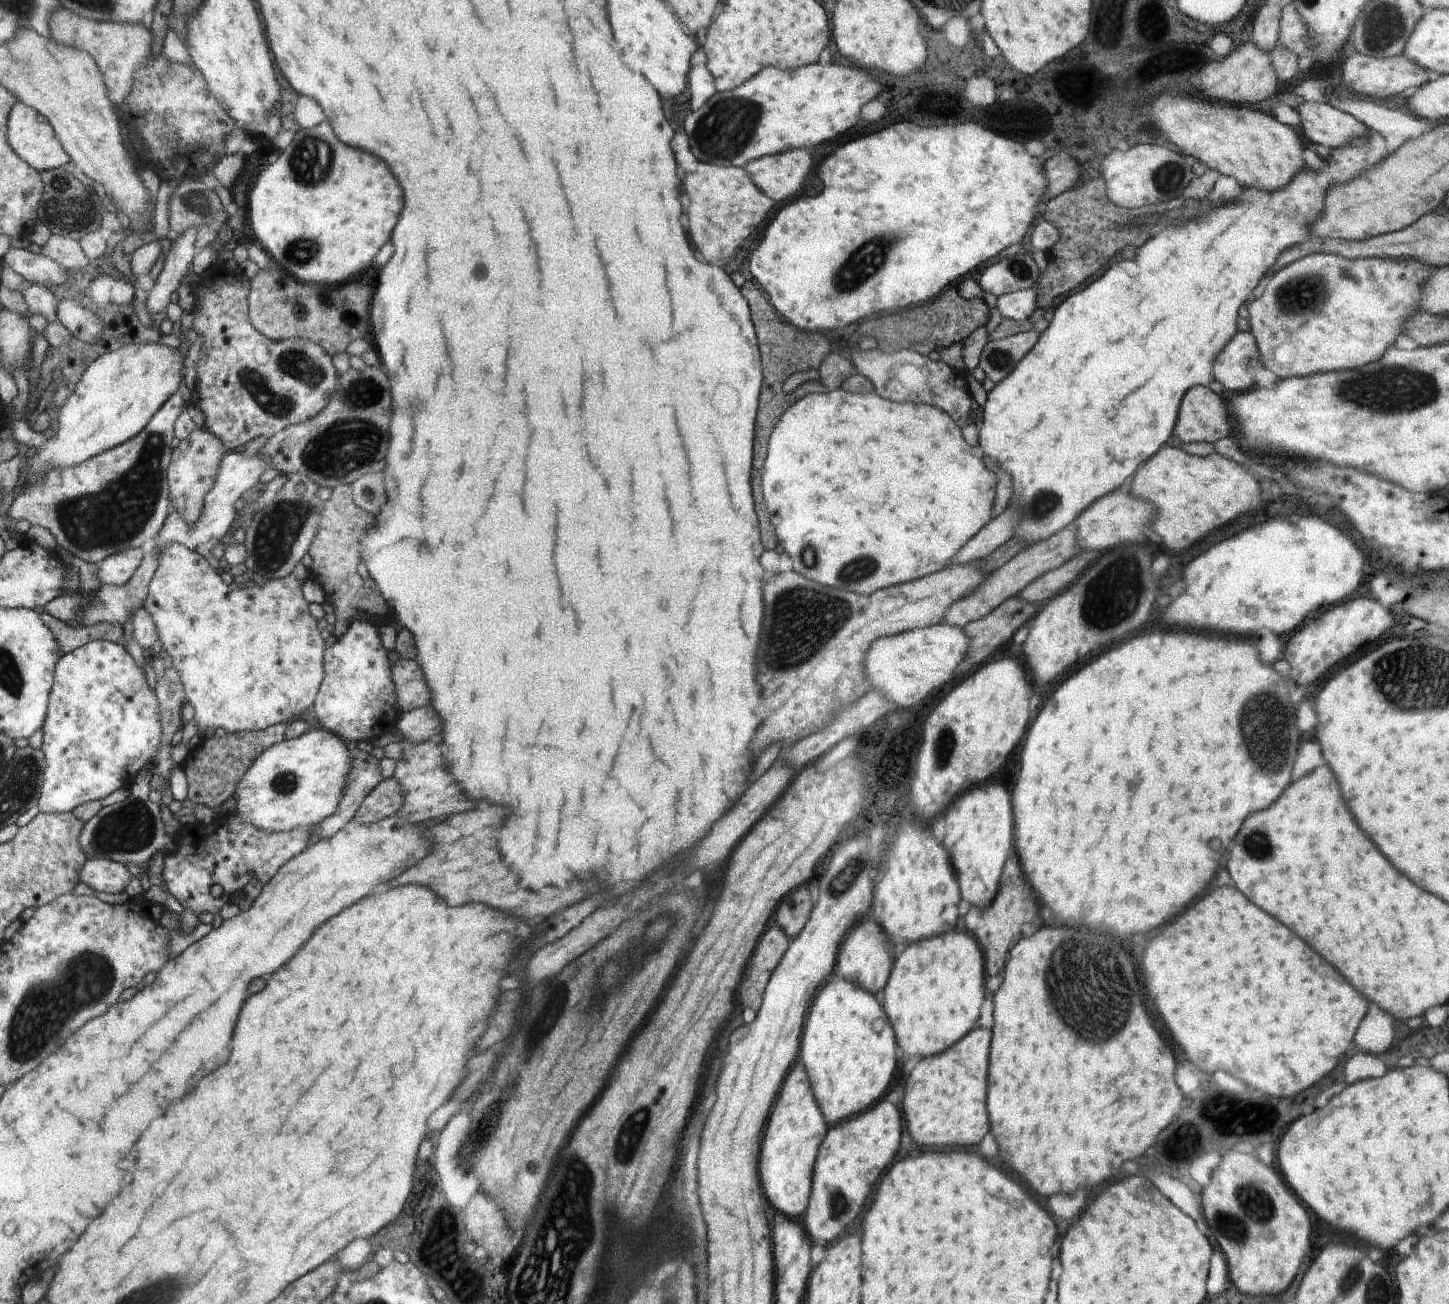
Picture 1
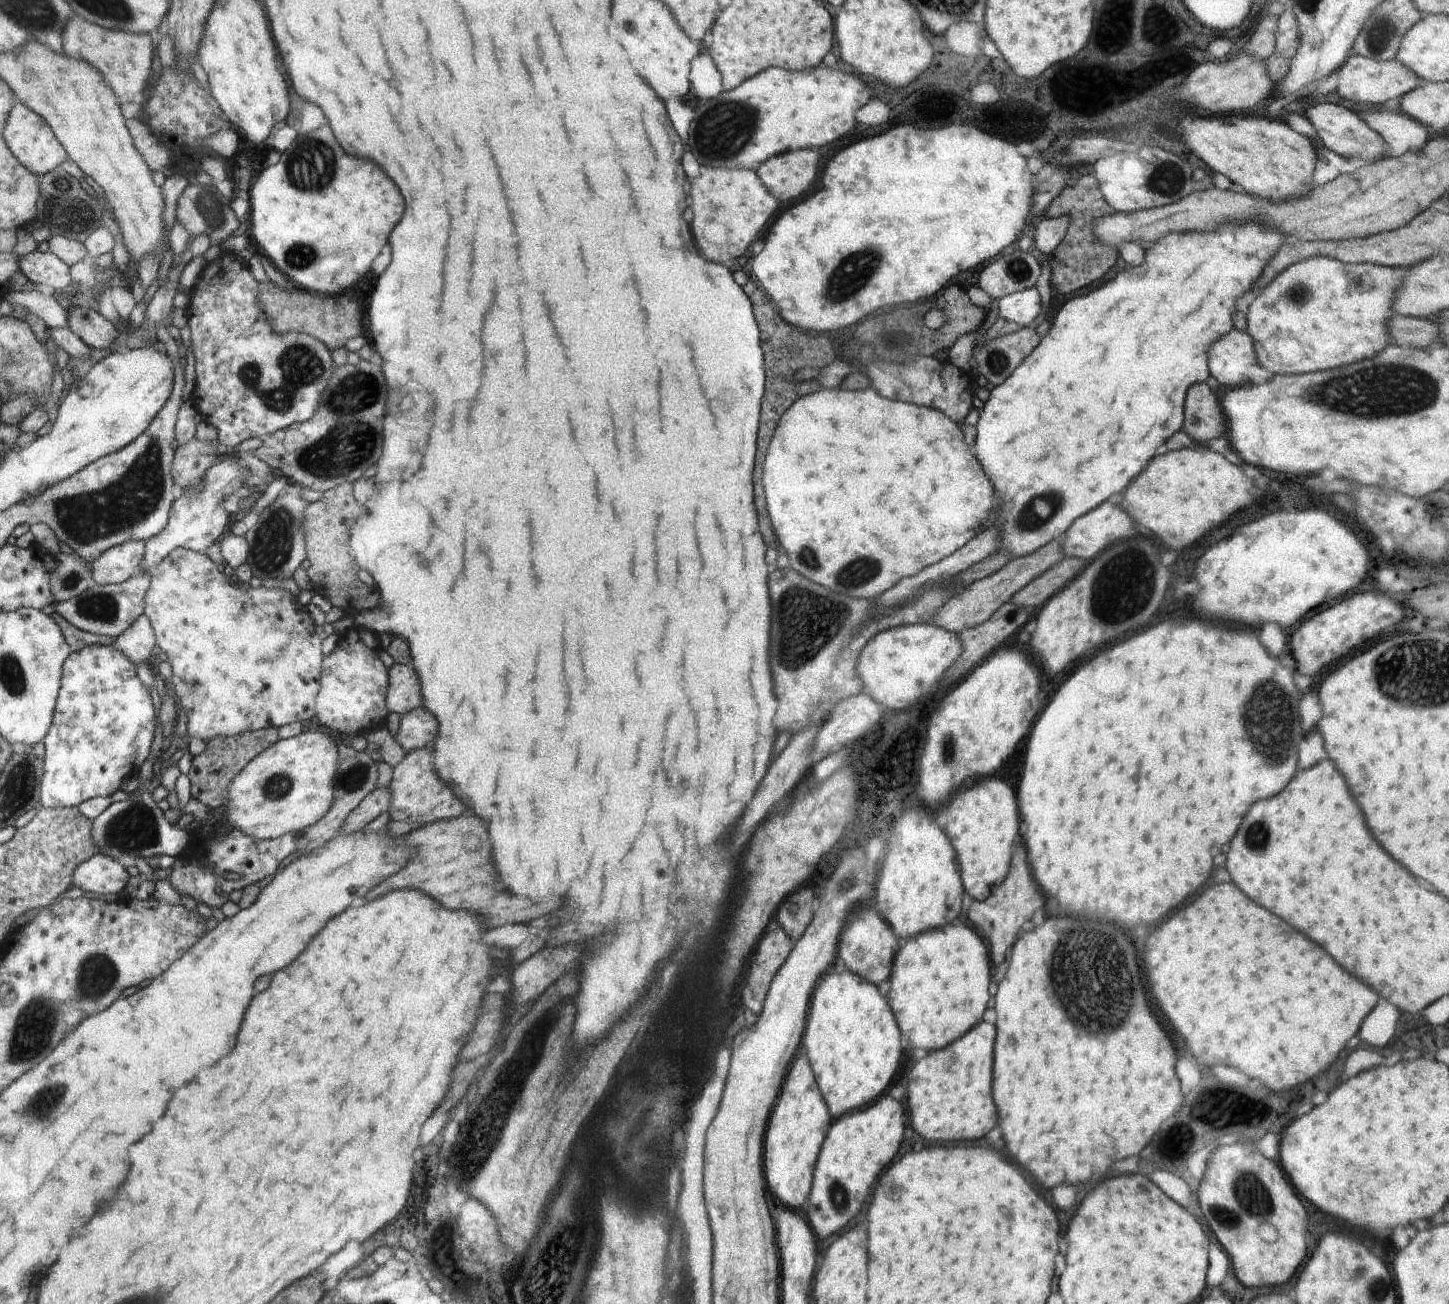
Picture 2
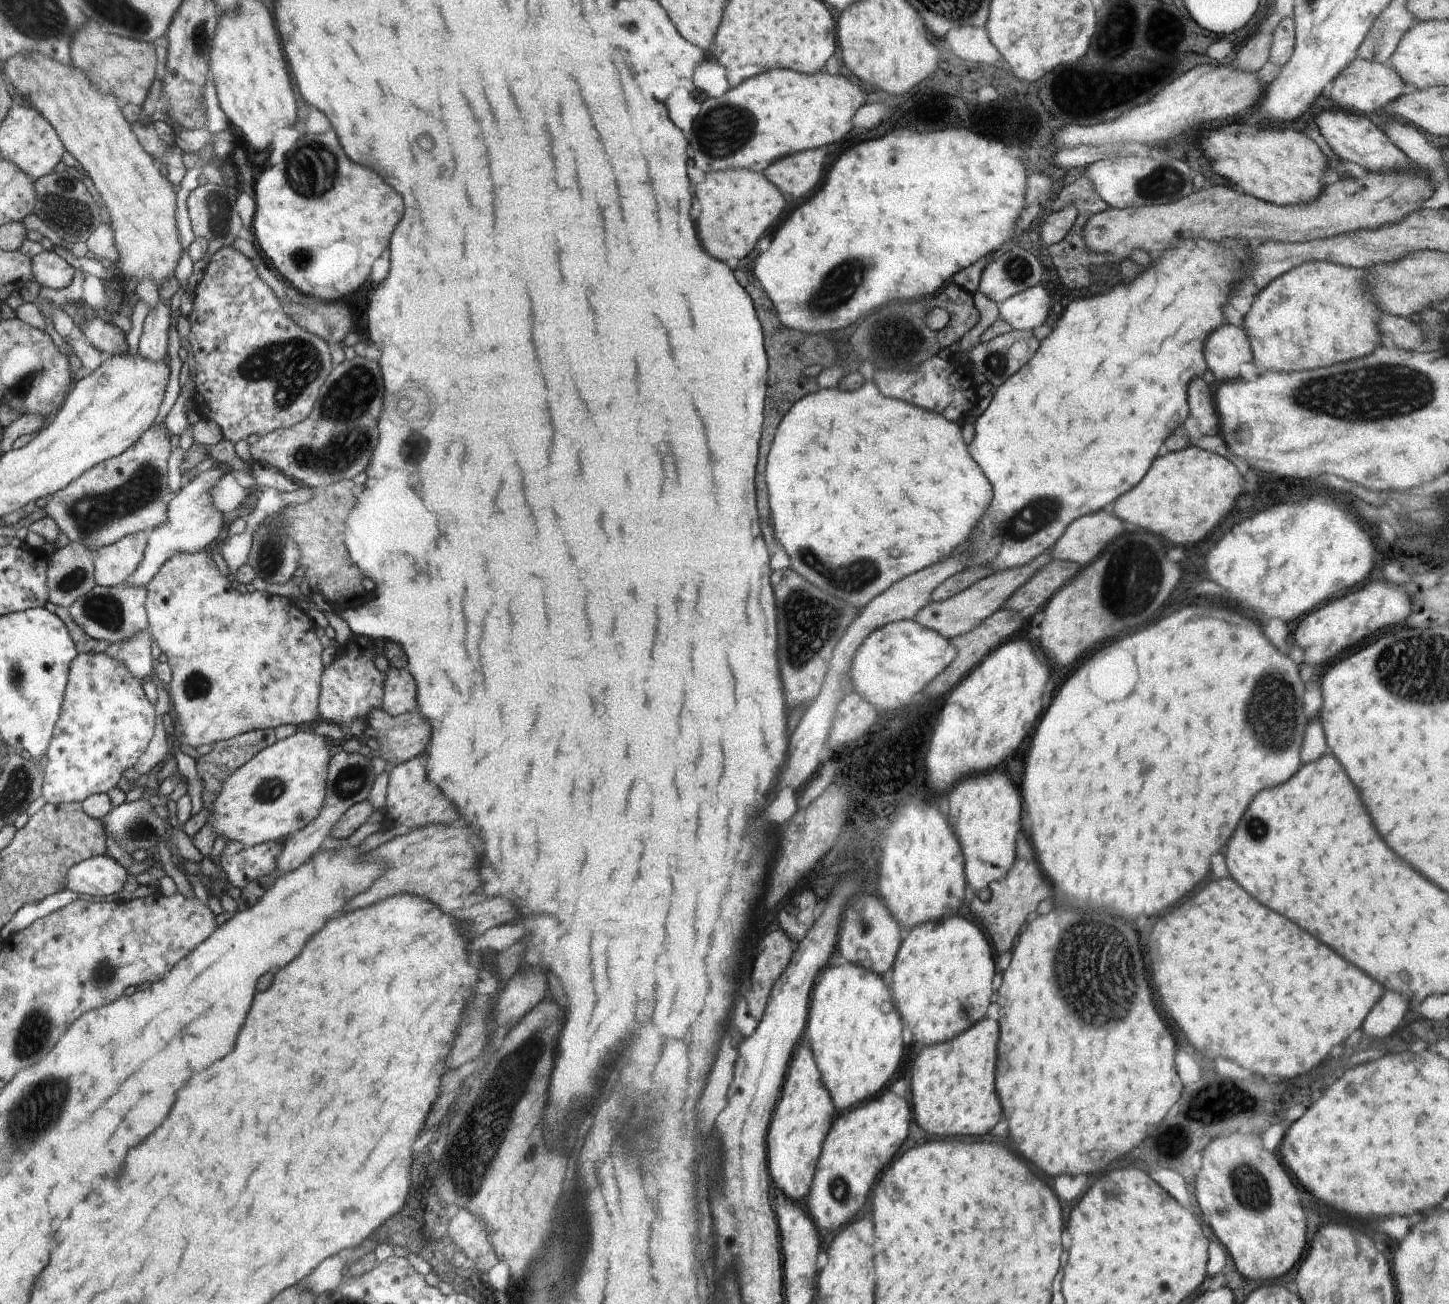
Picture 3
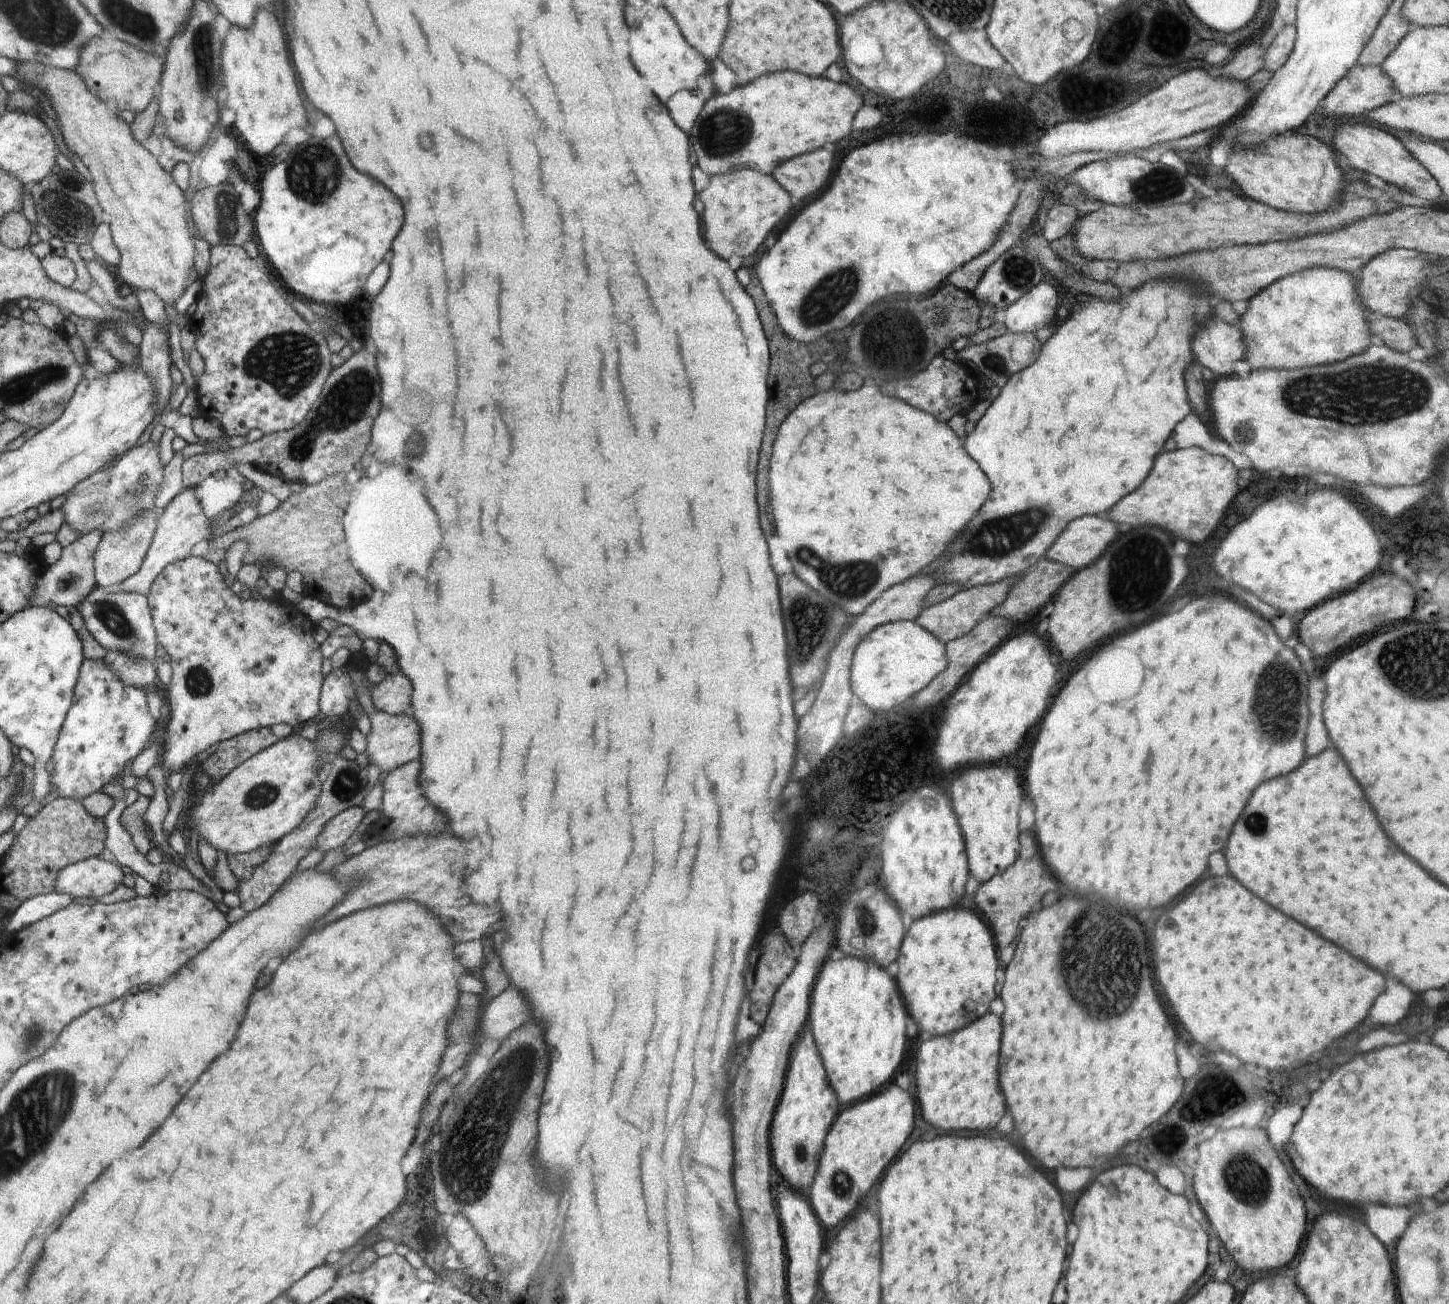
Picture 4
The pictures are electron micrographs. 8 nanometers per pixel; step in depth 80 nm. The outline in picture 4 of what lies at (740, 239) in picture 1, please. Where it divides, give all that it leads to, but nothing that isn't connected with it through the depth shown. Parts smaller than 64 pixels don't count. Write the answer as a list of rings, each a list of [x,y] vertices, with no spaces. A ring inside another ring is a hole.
[[[750,169],[712,176],[698,198],[704,204],[702,222],[706,226],[706,238],[710,238],[710,248],[722,254],[720,258],[732,258],[734,254],[750,256],[766,236],[774,234],[774,230],[790,218],[790,210],[794,210],[794,198],[788,196],[788,191],[777,179]]]

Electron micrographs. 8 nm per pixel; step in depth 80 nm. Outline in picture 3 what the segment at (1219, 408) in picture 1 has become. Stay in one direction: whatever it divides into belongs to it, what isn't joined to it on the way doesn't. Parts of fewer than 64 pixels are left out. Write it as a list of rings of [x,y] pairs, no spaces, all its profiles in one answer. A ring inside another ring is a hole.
[[[1201,377],[1189,382],[1187,388],[1189,418],[1196,420],[1204,436],[1220,435],[1220,422],[1214,406],[1214,396],[1208,385]]]

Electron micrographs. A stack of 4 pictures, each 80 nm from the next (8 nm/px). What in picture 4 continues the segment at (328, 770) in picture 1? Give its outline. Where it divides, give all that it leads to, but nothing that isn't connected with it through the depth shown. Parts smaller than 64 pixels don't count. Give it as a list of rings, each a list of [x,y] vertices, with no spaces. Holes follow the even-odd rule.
[[[300,734],[277,740],[268,749],[261,750],[248,760],[238,765],[224,781],[212,784],[207,792],[198,798],[198,802],[190,803],[186,818],[186,830],[198,830],[200,838],[210,843],[217,851],[249,853],[260,847],[275,845],[283,836],[292,832],[315,807],[321,793],[323,777],[319,772],[319,750],[314,741]]]

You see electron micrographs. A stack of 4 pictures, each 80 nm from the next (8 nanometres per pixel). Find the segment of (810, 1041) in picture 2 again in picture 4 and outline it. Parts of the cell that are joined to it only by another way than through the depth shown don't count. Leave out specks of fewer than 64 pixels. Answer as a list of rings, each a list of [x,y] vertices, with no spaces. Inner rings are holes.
[[[851,956],[826,962],[813,990],[809,1028],[817,1041],[818,1052],[826,1066],[826,1074],[830,1076],[829,1083],[842,1107],[854,1104],[856,1100],[870,1096],[872,1092],[882,1090],[890,1082],[894,1070],[902,1062],[906,1048],[906,1016],[907,1006],[897,982],[875,962],[853,959]]]

